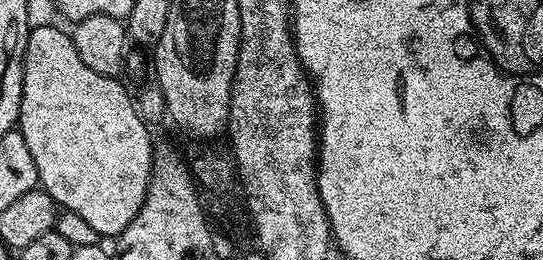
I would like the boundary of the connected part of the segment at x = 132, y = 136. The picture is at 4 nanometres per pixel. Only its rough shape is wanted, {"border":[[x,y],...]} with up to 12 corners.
{"border":[[31,28],[17,127],[38,183],[117,238],[155,141],[121,79]]}

